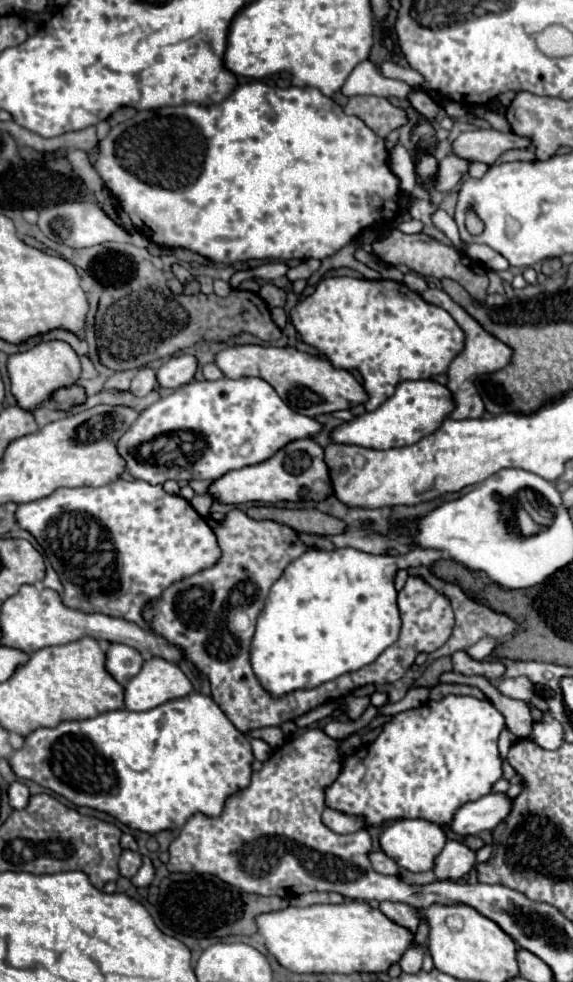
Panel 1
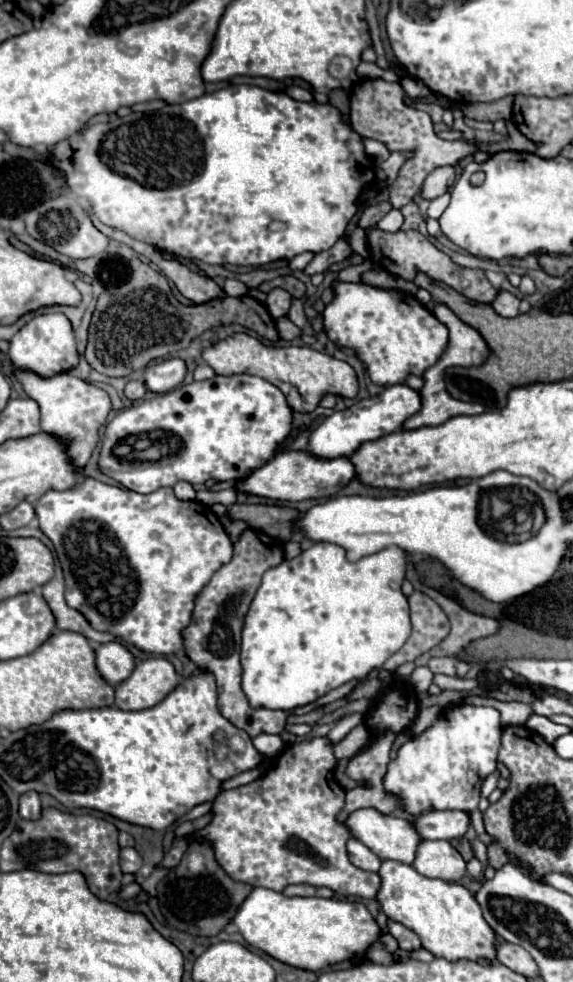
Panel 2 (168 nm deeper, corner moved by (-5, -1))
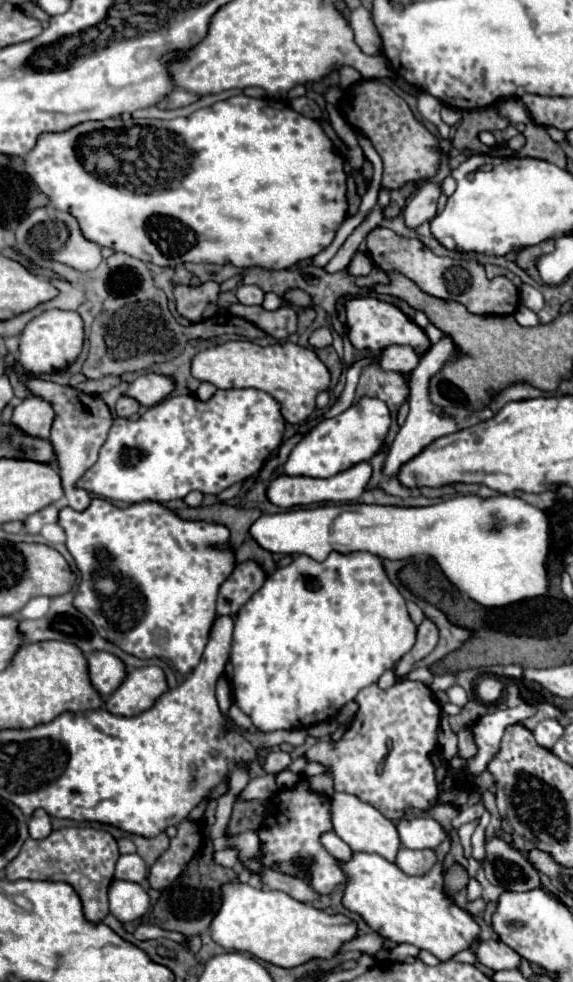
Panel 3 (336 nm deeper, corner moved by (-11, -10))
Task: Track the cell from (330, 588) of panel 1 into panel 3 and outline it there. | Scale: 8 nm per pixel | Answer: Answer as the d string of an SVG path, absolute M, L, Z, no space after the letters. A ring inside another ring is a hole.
M330 552L328 558L324 562L316 562L310 556L296 556L292 560L292 564L280 567L276 572L272 572L266 582L262 584L262 588L248 600L248 604L244 604L244 608L240 608L238 616L236 616L236 626L234 626L234 648L230 652L230 664L232 664L232 688L234 688L234 702L236 706L252 720L254 728L258 728L260 732L272 732L272 730L294 730L294 728L310 728L318 722L330 720L338 714L338 710L350 702L362 688L366 688L368 684L376 682L386 670L390 670L404 654L408 654L412 650L416 642L416 626L408 616L406 610L406 602L402 598L402 594L396 590L396 586L388 580L384 568L382 568L382 560L370 552L348 552L348 554L340 554L340 552Z

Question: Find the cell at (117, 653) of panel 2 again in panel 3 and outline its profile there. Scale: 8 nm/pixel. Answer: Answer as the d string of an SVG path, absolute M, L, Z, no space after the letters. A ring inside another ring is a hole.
M92 652L88 656L88 676L102 698L108 698L124 680L126 670L118 656L110 652Z

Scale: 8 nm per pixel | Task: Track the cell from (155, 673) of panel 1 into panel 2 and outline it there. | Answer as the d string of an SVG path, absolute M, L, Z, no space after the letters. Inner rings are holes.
M148 657L136 665L132 675L116 687L116 707L122 711L142 711L160 703L178 687L178 673L164 657Z

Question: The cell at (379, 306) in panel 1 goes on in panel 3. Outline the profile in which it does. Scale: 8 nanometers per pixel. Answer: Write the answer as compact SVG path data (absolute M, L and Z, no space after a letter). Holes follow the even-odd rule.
M354 298L346 304L346 316L348 316L348 338L354 344L356 350L368 350L376 352L382 348L388 348L392 344L410 344L414 346L418 356L424 356L428 350L428 338L424 330L420 330L414 322L410 322L394 304L378 300L378 298Z

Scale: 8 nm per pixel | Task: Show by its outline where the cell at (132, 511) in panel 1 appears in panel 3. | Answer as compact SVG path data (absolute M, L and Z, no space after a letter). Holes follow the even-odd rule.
M94 498L84 512L62 508L58 524L66 532L66 546L82 578L74 606L94 622L100 636L136 658L166 658L180 674L190 674L208 642L220 584L236 564L228 548L228 528L214 522L182 520L156 502L118 508L102 498Z

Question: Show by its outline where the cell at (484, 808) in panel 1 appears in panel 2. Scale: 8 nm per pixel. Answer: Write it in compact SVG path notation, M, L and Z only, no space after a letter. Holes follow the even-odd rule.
M428 811L422 813L414 827L418 829L422 839L454 839L464 837L468 827L472 825L470 813L466 811Z

